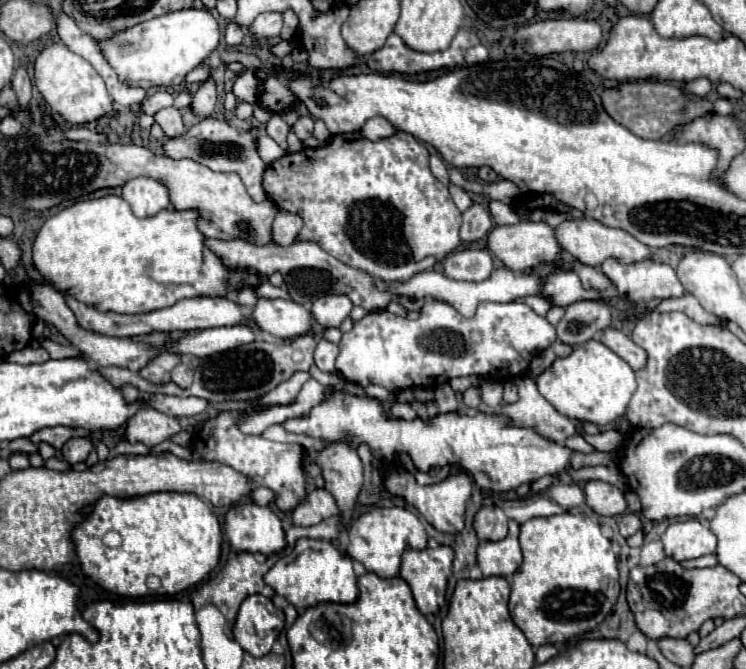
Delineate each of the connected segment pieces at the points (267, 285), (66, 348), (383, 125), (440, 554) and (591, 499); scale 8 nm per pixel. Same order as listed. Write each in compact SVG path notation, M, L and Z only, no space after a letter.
M263 278L263 280L261 280L261 284L253 286L253 290L255 290L255 294L257 294L259 298L283 298L283 300L289 300L287 290L273 286L267 278Z
M47 338L47 340L43 342L43 348L49 352L51 358L61 358L61 356L81 356L81 354L79 354L69 342L65 342L65 340L55 342L55 340Z
M381 116L377 118L371 118L365 122L365 126L359 130L361 136L365 136L367 140L381 140L381 138L387 138L387 136L393 136L395 134L395 128Z
M439 546L435 550L407 550L403 554L401 578L409 584L421 614L437 614L445 604L451 562L453 550L449 546Z
M589 480L585 484L585 502L601 516L617 516L627 510L625 494L607 482Z

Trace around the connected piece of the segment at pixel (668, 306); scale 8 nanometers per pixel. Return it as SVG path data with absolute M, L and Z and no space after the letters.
M683 294L681 298L669 298L663 300L655 310L661 312L673 312L673 310L681 310L685 312L691 320L699 322L699 324L721 324L721 320L709 312L705 312L705 308L699 304L699 300L693 294Z

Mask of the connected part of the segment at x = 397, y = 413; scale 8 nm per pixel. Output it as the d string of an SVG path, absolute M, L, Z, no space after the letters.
M394 402L393 405L389 409L389 416L391 418L403 418L405 420L413 420L415 416L417 416L417 412L409 406L408 403L406 404L398 404L398 402Z

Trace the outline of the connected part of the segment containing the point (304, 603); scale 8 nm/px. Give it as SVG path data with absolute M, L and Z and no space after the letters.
M299 538L293 552L277 560L277 564L265 574L265 582L295 608L309 608L315 606L315 602L353 604L359 598L353 560L325 540Z

